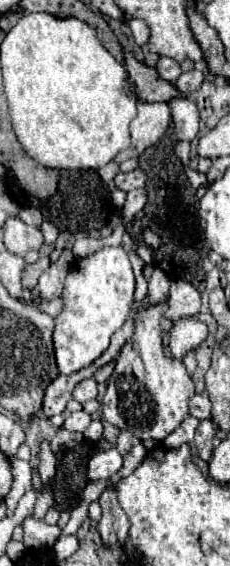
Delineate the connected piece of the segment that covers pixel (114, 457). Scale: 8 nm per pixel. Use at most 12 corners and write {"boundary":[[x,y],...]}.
{"boundary":[[117,448],[97,452],[87,466],[89,480],[109,480],[123,466]]}

